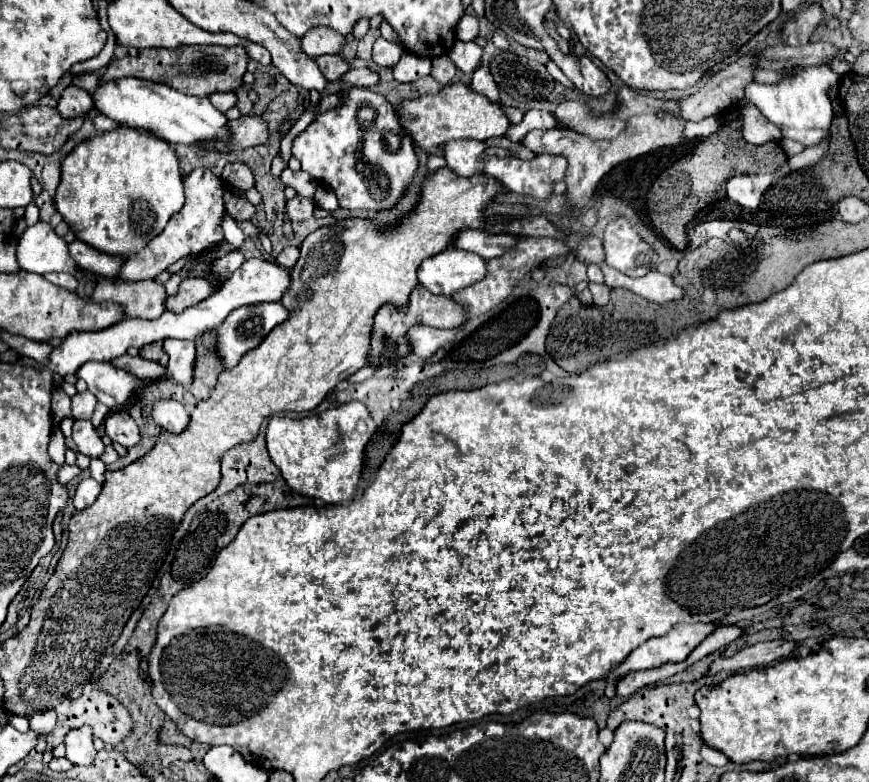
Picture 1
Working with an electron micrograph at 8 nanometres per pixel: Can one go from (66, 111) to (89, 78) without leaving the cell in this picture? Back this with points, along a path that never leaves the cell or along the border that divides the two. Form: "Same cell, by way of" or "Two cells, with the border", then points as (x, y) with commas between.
Two cells, with the border (71, 85), (77, 85), (79, 88), (82, 88), (83, 90), (86, 90), (87, 92), (91, 93)

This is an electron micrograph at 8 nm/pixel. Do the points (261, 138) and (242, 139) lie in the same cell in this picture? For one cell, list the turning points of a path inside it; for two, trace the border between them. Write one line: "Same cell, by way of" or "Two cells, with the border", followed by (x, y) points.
Same cell, by way of (253, 132)

